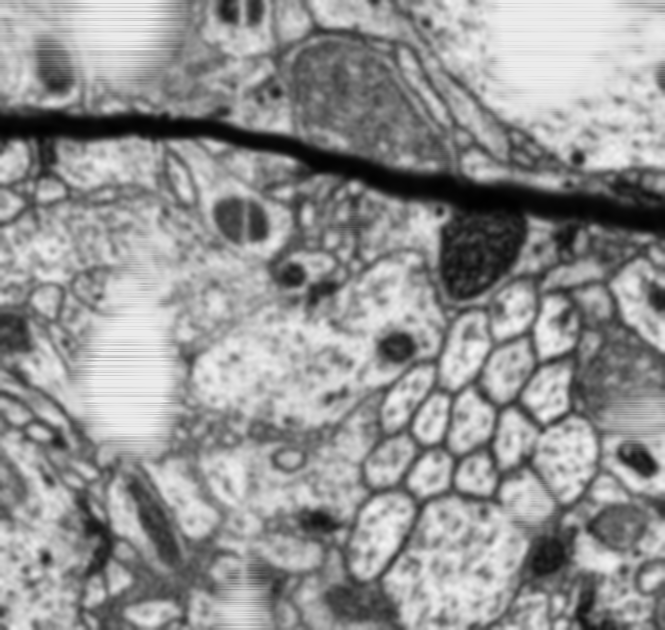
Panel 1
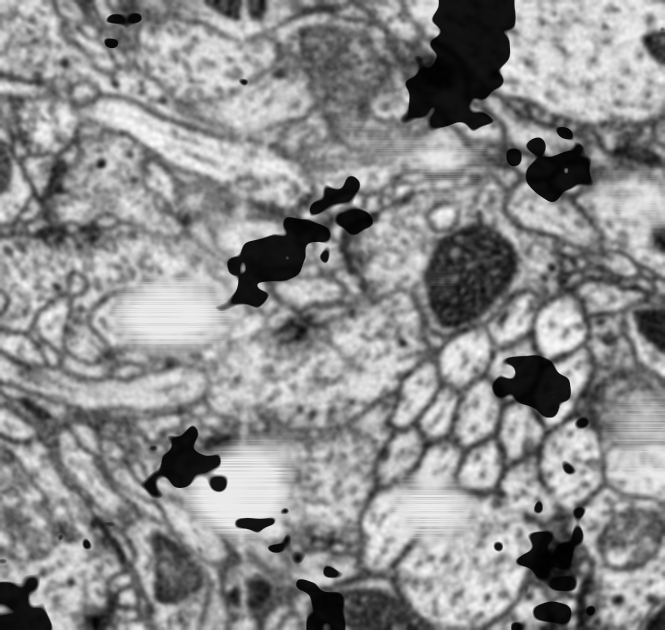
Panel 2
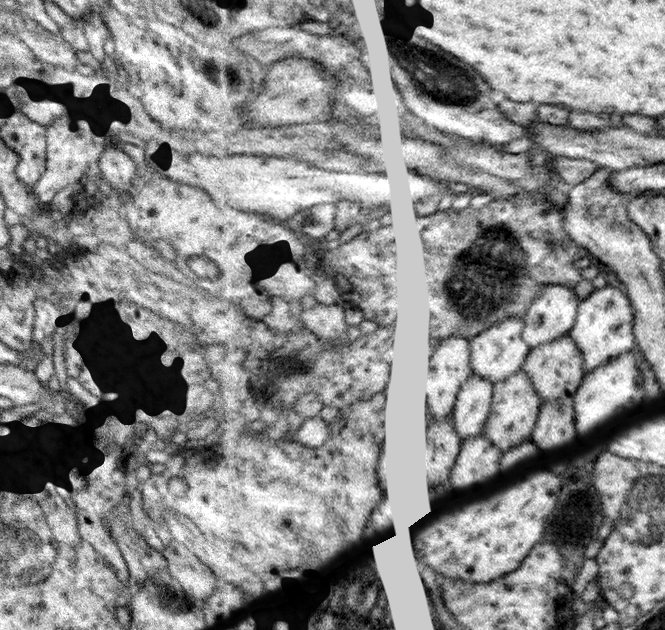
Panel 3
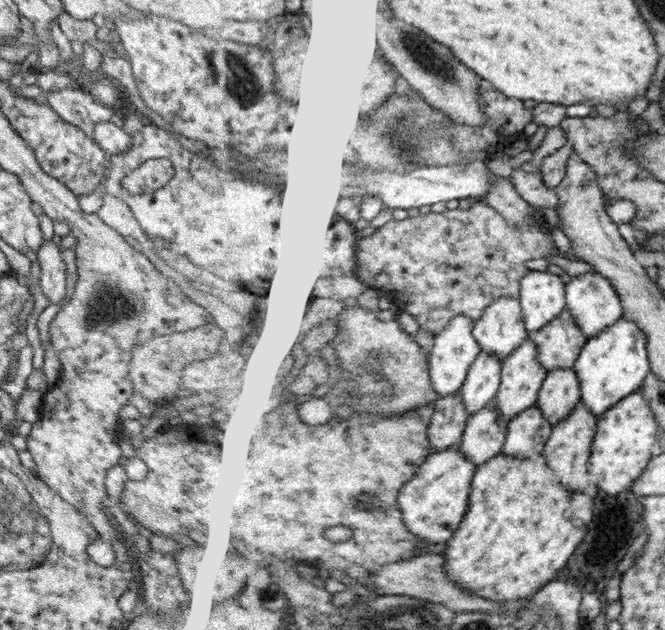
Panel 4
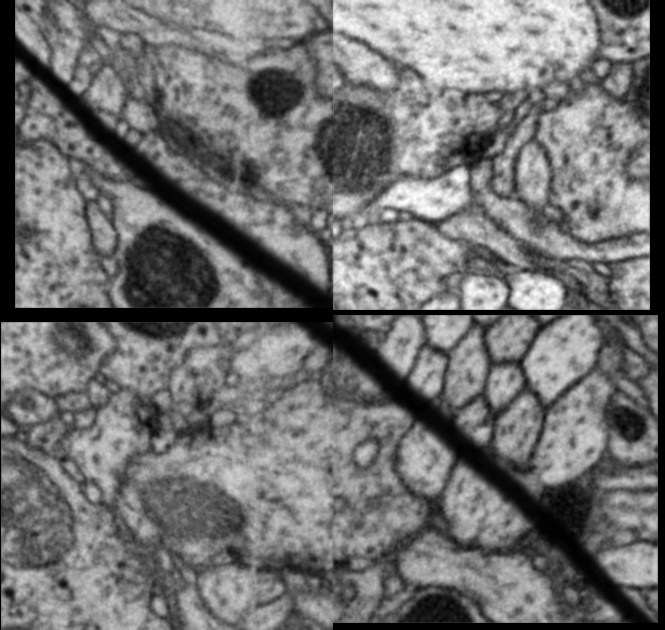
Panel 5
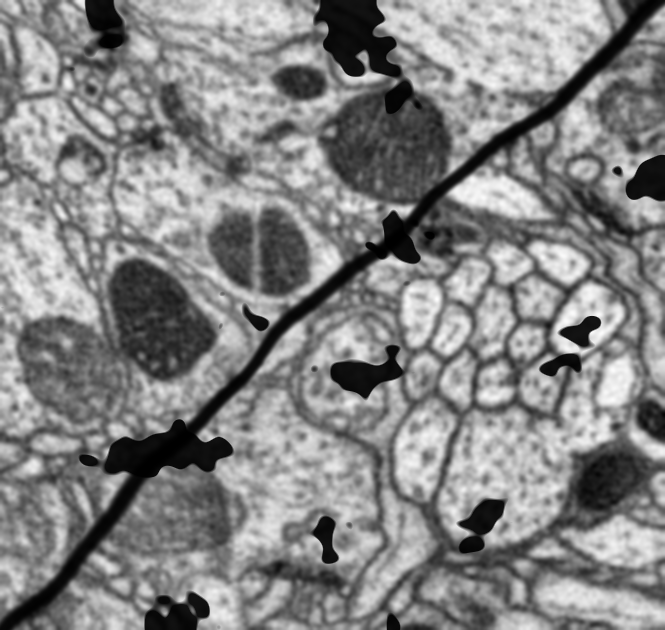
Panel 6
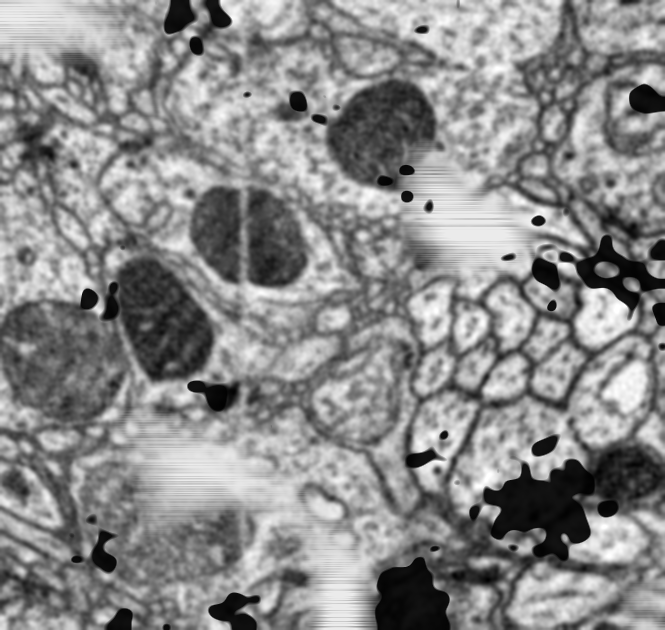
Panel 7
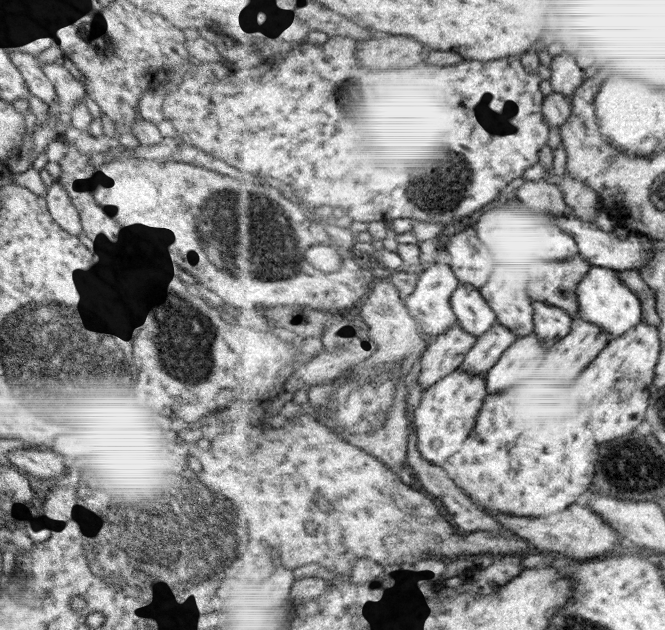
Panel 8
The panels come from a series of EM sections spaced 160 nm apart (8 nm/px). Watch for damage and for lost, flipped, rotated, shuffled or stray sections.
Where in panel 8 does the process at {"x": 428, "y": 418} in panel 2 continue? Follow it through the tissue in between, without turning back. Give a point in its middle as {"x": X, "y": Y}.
{"x": 474, "y": 313}

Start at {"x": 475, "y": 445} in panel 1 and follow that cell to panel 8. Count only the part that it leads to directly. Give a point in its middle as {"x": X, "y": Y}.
{"x": 507, "y": 292}

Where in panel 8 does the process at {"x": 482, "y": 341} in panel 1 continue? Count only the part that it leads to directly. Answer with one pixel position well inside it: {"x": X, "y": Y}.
{"x": 473, "y": 262}

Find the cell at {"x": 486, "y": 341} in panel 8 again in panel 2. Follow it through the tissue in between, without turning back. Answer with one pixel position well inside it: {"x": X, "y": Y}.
{"x": 439, "y": 471}

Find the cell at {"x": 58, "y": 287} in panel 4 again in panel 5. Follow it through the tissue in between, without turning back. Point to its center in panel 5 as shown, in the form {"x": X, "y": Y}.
{"x": 103, "y": 239}

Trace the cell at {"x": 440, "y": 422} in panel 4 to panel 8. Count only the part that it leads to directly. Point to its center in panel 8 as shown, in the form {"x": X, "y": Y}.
{"x": 447, "y": 352}

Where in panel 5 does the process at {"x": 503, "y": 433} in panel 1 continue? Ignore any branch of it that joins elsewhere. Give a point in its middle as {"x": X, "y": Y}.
{"x": 509, "y": 380}

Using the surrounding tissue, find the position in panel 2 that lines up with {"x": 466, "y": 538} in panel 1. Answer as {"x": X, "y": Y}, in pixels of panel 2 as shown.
{"x": 465, "y": 550}

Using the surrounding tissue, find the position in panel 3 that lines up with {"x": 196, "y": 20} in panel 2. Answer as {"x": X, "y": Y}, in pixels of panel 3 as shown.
{"x": 176, "y": 28}

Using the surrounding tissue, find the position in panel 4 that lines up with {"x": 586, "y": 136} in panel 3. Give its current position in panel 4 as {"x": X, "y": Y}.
{"x": 569, "y": 137}

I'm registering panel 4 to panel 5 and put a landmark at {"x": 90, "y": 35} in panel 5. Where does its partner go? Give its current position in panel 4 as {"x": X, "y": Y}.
{"x": 77, "y": 25}

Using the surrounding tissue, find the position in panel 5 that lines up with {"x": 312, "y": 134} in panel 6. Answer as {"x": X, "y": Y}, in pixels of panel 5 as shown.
{"x": 301, "y": 138}

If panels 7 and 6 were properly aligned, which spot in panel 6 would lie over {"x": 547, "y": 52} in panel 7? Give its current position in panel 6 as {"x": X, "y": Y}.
{"x": 561, "y": 66}

